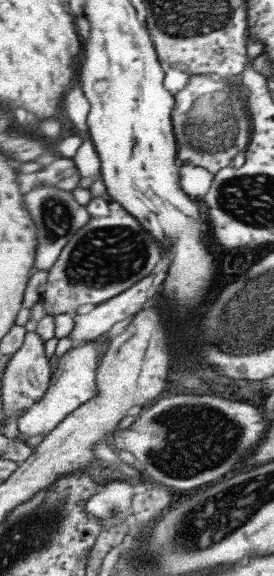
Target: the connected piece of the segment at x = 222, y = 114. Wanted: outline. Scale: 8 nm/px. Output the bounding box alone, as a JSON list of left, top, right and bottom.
[172,74,253,175]

